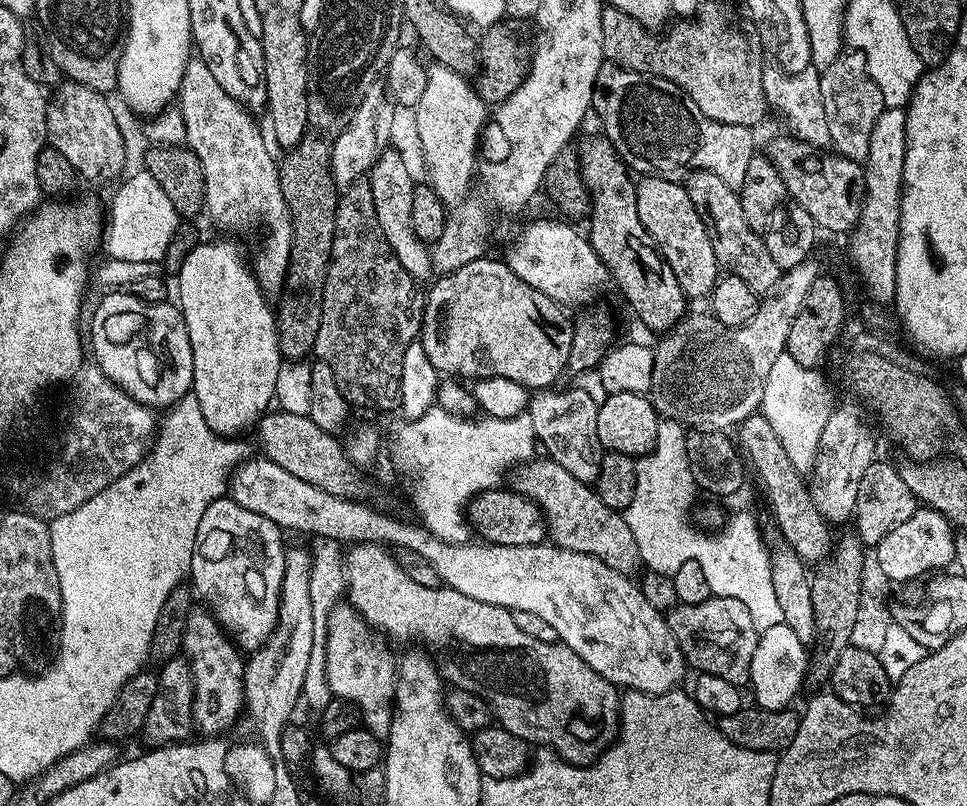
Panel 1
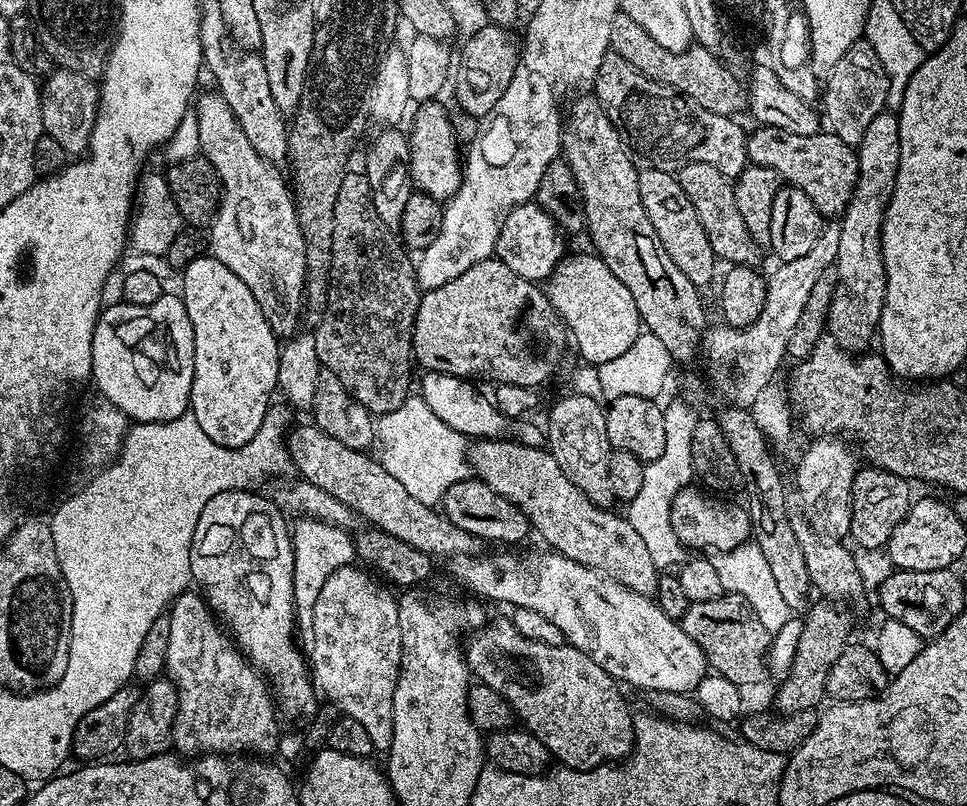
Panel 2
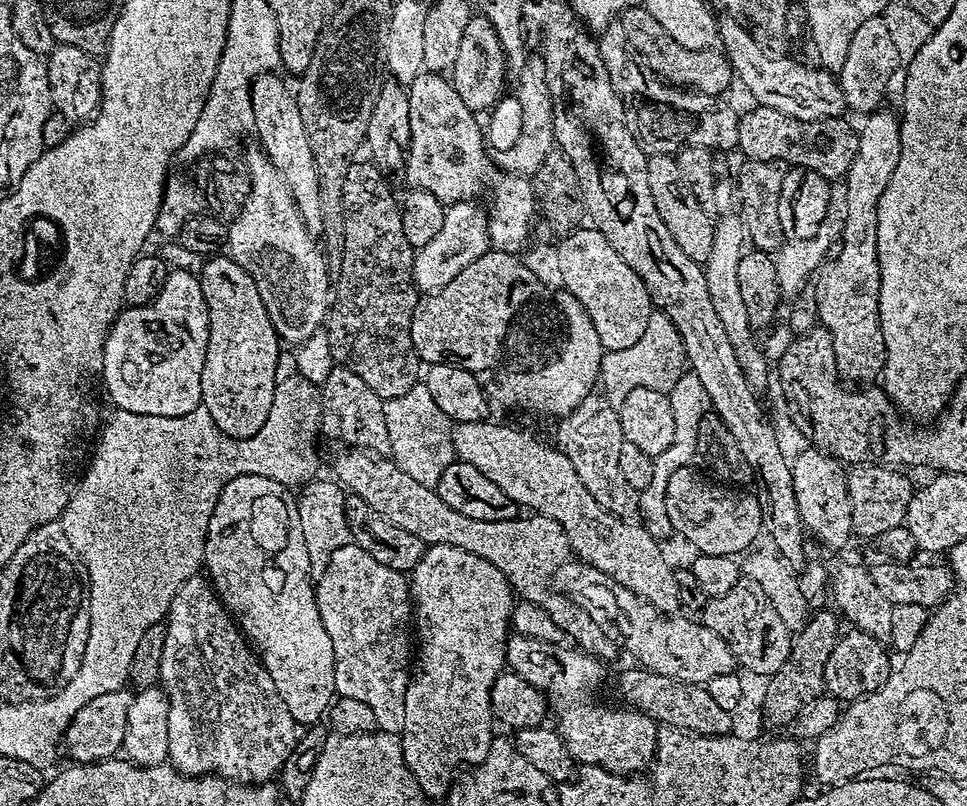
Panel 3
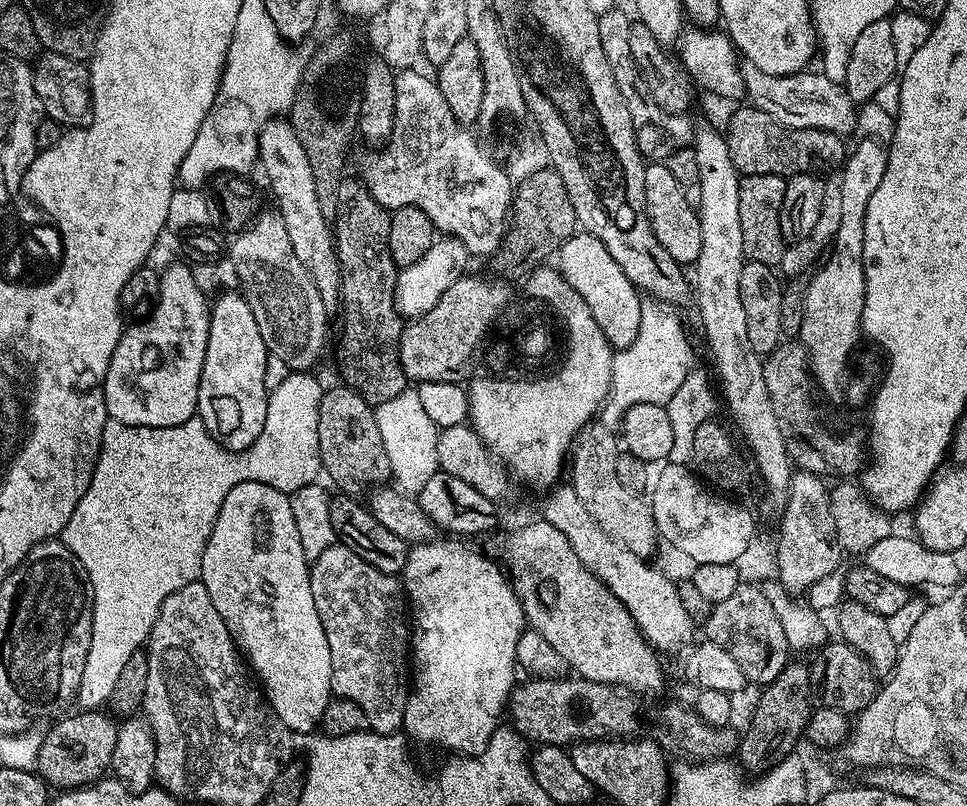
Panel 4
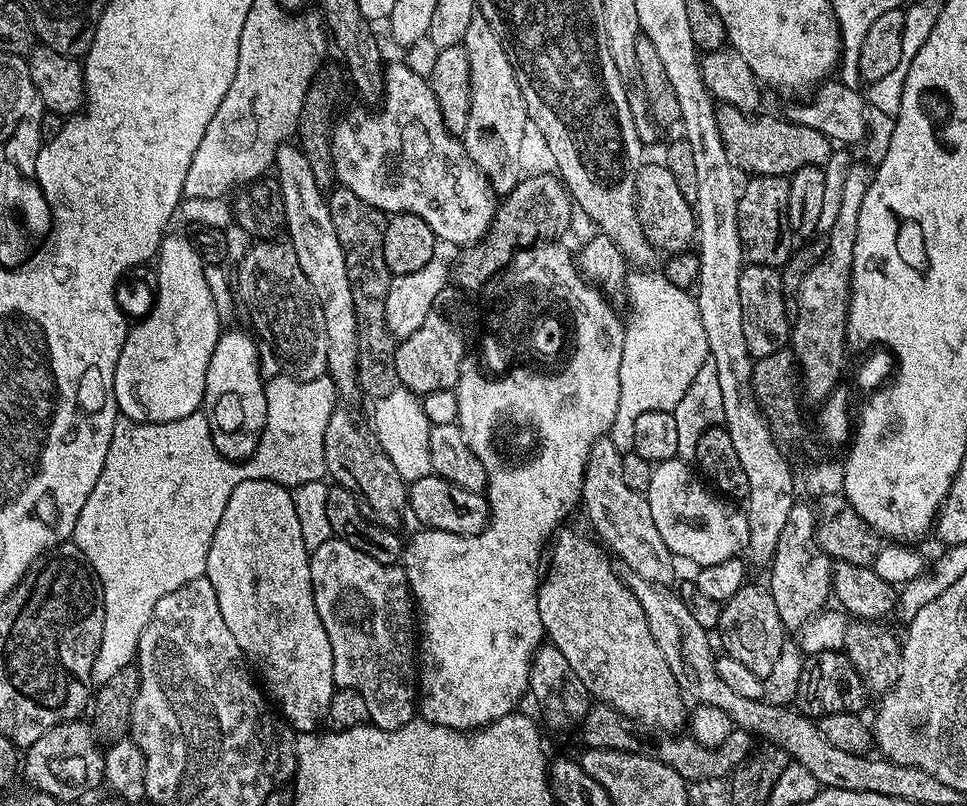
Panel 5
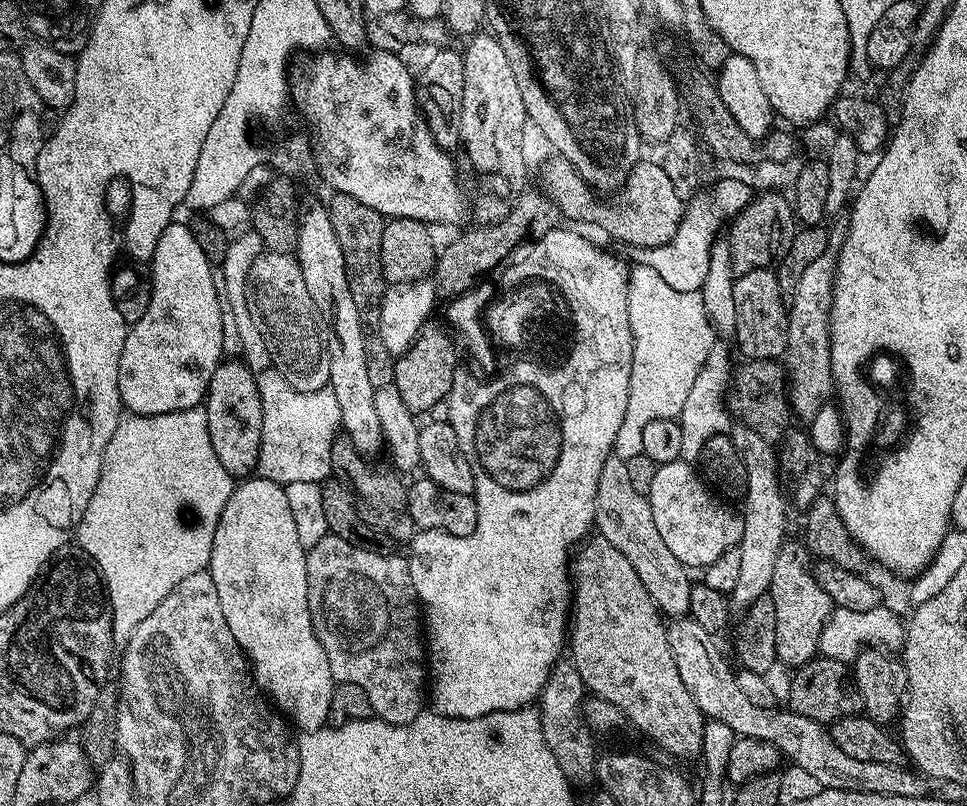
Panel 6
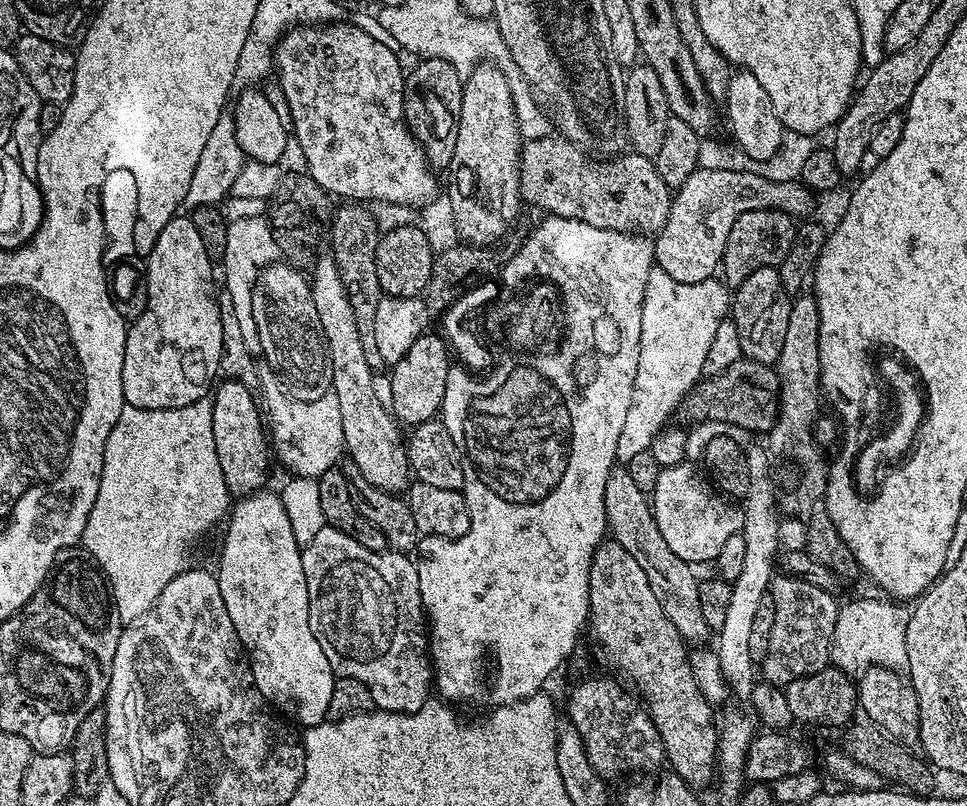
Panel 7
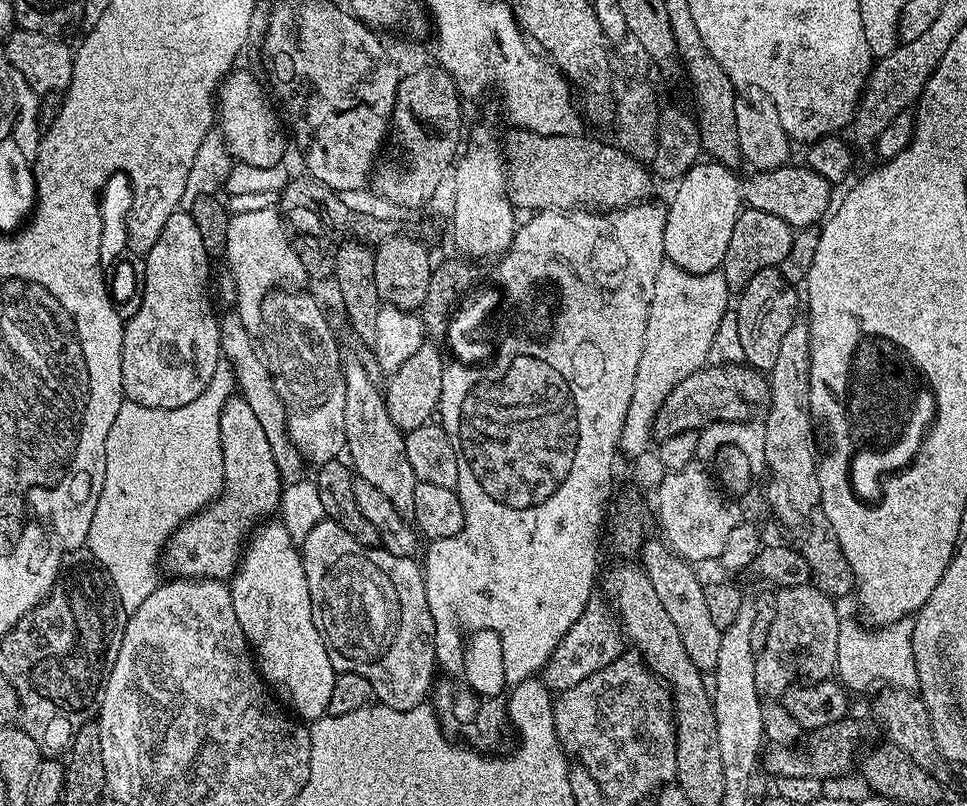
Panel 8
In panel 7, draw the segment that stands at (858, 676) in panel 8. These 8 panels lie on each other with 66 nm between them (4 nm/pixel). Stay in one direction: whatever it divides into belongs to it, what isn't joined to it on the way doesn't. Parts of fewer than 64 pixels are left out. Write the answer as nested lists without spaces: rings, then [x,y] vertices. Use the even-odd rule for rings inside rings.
[[[860,598],[839,607],[829,661],[850,677],[857,677],[873,667],[900,668],[907,663],[905,634],[911,609],[891,599],[878,598]]]

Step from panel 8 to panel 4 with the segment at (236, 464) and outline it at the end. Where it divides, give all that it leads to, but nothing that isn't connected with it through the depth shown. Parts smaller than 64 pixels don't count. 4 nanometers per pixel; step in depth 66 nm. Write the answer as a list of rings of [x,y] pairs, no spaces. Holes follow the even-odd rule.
[[[233,290],[225,296],[220,296],[217,300],[213,299],[210,304],[210,330],[208,331],[208,341],[206,342],[206,358],[202,366],[202,378],[198,386],[198,402],[196,410],[198,418],[203,422],[205,430],[213,436],[223,448],[229,448],[231,452],[241,452],[246,450],[258,438],[258,434],[262,434],[262,430],[266,426],[266,410],[268,409],[268,393],[270,391],[270,383],[268,384],[268,360],[270,361],[270,353],[267,342],[262,338],[262,334],[258,330],[258,321],[254,319],[254,310],[250,310],[247,300],[239,291]]]

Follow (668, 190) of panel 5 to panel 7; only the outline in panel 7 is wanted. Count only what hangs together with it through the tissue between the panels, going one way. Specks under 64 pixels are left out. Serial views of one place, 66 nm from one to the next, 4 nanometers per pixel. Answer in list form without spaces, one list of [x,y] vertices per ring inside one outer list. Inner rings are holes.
[[[559,134],[543,136],[541,140],[527,141],[520,149],[520,194],[525,205],[541,208],[541,213],[561,216],[602,230],[618,230],[633,234],[657,234],[663,230],[667,215],[671,212],[673,189],[662,182],[653,157],[643,156],[634,151],[615,158],[597,162]]]

